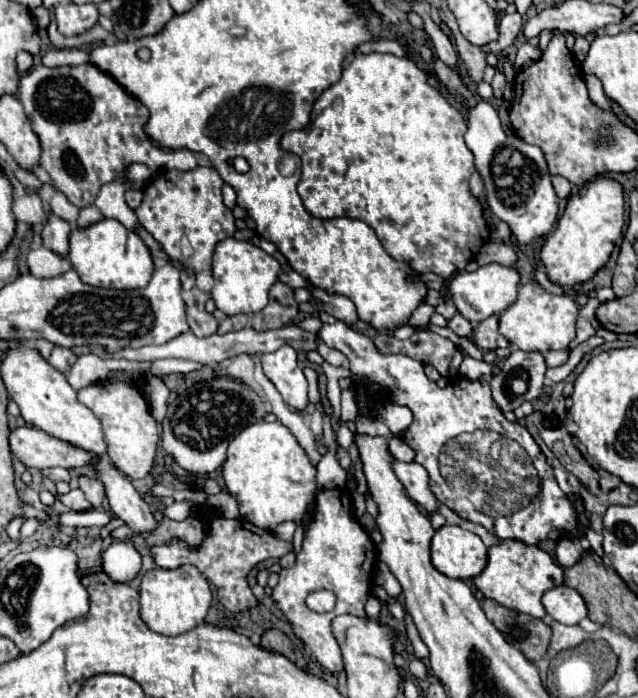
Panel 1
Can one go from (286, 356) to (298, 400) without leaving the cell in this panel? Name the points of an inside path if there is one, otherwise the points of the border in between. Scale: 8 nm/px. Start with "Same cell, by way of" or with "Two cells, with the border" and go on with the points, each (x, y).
Same cell, by way of (290, 378)

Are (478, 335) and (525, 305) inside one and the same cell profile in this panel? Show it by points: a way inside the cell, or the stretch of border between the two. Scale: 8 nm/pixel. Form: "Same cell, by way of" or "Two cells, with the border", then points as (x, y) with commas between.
Two cells, with the border (500, 314), (498, 326), (499, 331), (501, 332), (501, 335), (505, 337), (506, 340), (510, 341), (512, 348)

